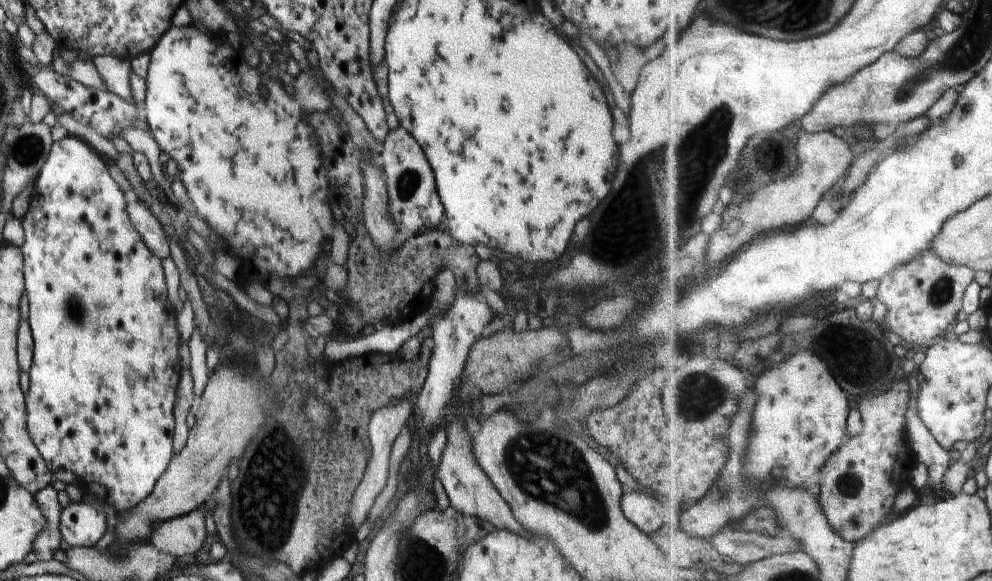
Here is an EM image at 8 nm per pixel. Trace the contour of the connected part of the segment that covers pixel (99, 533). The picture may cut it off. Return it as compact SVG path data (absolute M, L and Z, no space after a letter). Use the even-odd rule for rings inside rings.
M82 500L80 503L74 503L61 511L59 520L59 531L68 547L94 547L98 540L104 536L108 528L106 515L99 504L88 505Z

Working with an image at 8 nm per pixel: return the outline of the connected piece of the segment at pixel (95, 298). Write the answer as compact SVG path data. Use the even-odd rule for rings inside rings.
M68 136L52 143L50 154L34 184L28 211L19 221L25 234L25 241L20 250L23 256L25 291L29 302L28 319L33 336L33 359L27 370L29 390L24 395L26 430L52 474L60 468L70 470L76 475L77 486L85 494L95 496L106 508L114 508L120 513L131 510L154 490L156 481L164 474L175 455L172 448L173 408L182 372L181 359L178 355L182 341L176 327L177 311L167 297L162 261L148 250L135 226L132 226L124 193L112 179L108 166L92 147L78 137Z

